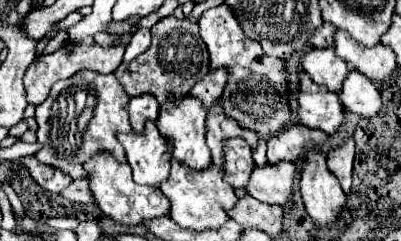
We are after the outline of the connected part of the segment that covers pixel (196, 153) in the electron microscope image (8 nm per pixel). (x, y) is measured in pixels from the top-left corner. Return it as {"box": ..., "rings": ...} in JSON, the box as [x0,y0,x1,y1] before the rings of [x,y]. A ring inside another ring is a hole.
{"box":[155,96,211,168],"rings":[[[183,96],[181,100],[169,98],[161,108],[159,116],[155,120],[157,128],[171,140],[171,156],[175,160],[183,160],[183,164],[189,164],[191,168],[209,168],[211,166],[211,154],[205,144],[205,114],[207,110],[195,96]]]}

